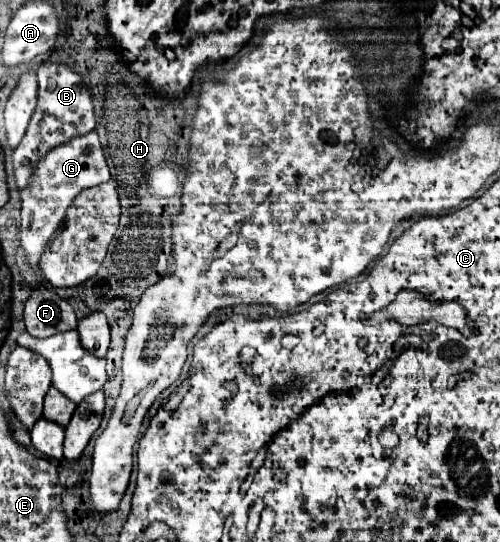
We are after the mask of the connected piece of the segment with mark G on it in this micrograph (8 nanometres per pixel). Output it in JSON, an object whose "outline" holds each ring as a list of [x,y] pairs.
{"outline":[[[95,129],[81,137],[69,139],[65,145],[57,145],[45,157],[41,157],[41,161],[33,169],[33,177],[29,185],[25,187],[25,193],[21,193],[23,209],[21,209],[19,235],[21,235],[21,247],[25,249],[25,255],[27,255],[27,263],[33,269],[39,269],[37,265],[39,265],[43,247],[47,245],[51,235],[57,231],[57,227],[65,219],[65,211],[75,199],[75,195],[79,195],[83,189],[89,189],[93,185],[107,181],[109,177],[111,177],[109,167],[105,163],[103,147],[99,143],[99,135]]]}

